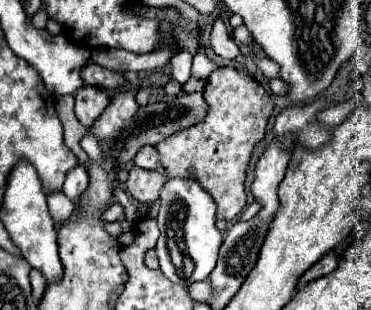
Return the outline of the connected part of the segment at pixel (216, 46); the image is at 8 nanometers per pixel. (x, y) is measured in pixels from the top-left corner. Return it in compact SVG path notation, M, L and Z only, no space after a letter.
M214 16L214 28L212 28L212 36L210 36L210 48L218 56L222 56L226 60L234 60L236 56L240 56L240 50L238 50L236 42L228 36L228 30L226 30L224 22L218 16Z

